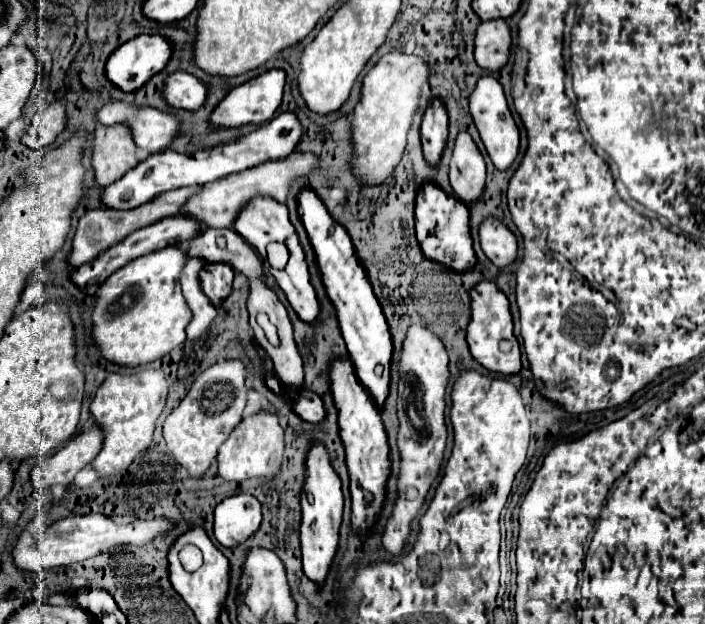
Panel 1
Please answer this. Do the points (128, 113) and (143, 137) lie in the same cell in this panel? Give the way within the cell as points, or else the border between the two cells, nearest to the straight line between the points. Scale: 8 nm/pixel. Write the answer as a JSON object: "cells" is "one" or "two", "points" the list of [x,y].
{"cells":"one","points":[[139,125]]}

